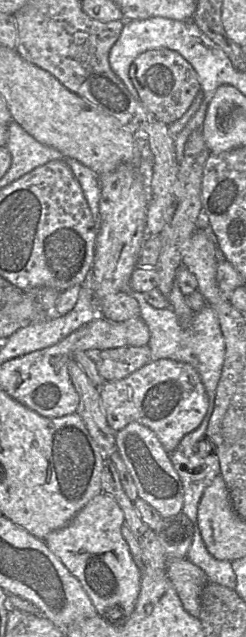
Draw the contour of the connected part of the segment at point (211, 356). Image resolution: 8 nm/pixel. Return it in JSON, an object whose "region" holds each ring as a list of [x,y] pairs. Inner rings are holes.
{"region":[[[137,291],[130,292],[138,302],[140,316],[149,328],[150,339],[148,346],[151,350],[152,361],[171,359],[194,367],[200,375],[207,395],[210,395],[208,414],[212,414],[216,388],[221,376],[226,351],[224,337],[215,311],[206,305],[201,311],[193,315],[189,325],[183,326],[171,308],[155,308],[145,300],[142,293]]]}

